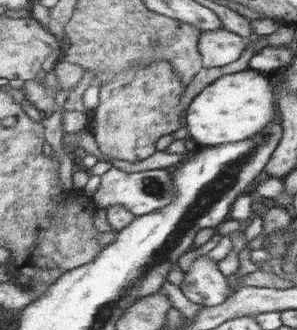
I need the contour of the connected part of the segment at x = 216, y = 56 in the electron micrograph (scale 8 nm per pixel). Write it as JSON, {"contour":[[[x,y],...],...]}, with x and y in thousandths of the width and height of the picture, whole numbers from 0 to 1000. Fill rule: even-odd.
{"contour":[[[751,85],[680,94],[667,136],[687,203],[717,206],[717,200],[764,200],[778,188],[798,188],[835,142],[835,121],[795,97]]]}

